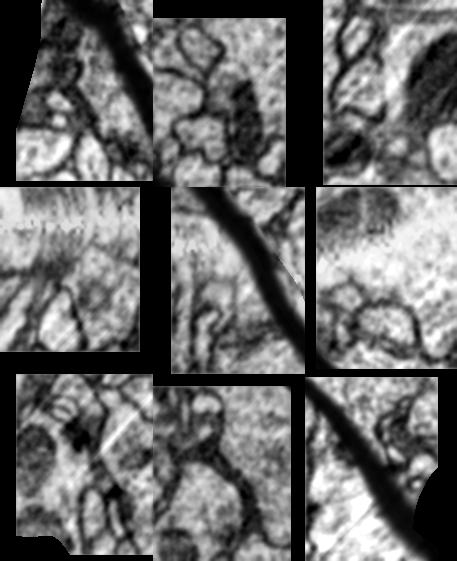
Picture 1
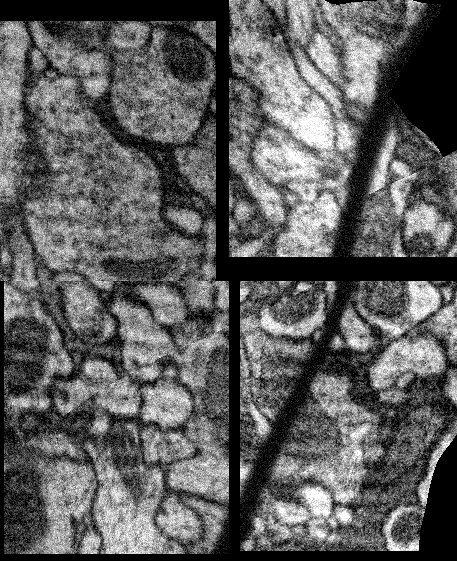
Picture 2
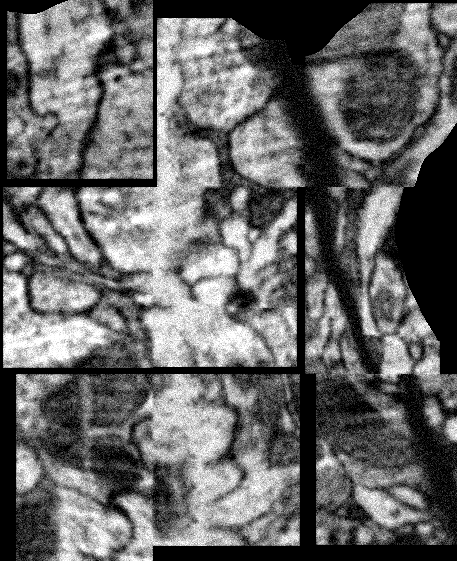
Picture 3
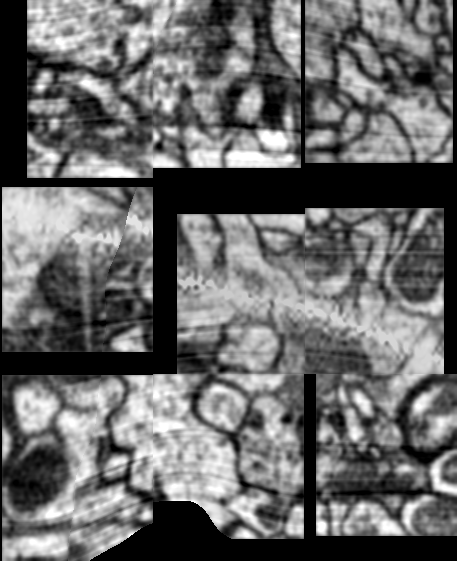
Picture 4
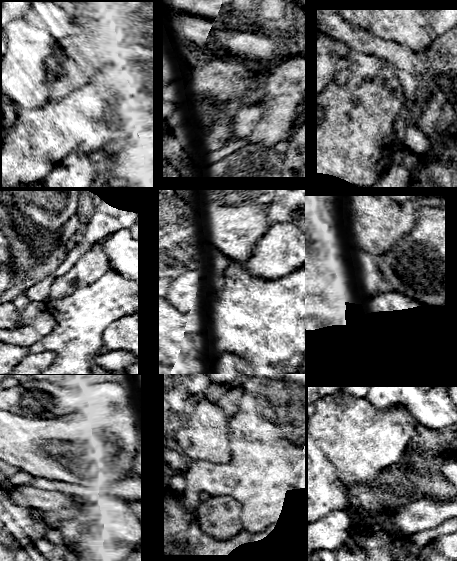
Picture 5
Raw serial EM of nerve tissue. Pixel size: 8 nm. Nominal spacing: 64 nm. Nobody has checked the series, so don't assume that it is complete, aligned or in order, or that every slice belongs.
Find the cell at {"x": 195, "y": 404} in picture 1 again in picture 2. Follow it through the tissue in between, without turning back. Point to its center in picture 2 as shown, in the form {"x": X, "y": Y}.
{"x": 188, "y": 220}

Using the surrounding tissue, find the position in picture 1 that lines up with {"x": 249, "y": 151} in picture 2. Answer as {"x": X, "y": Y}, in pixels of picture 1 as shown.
{"x": 156, "y": 420}

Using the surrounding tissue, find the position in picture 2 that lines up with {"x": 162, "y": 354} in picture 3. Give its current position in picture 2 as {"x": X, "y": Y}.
{"x": 77, "y": 319}

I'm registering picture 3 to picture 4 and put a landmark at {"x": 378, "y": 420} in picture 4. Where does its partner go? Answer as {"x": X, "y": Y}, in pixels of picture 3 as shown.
{"x": 416, "y": 497}

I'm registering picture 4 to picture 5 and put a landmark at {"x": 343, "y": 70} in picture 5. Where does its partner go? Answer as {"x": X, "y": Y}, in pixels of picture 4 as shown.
{"x": 135, "y": 14}

